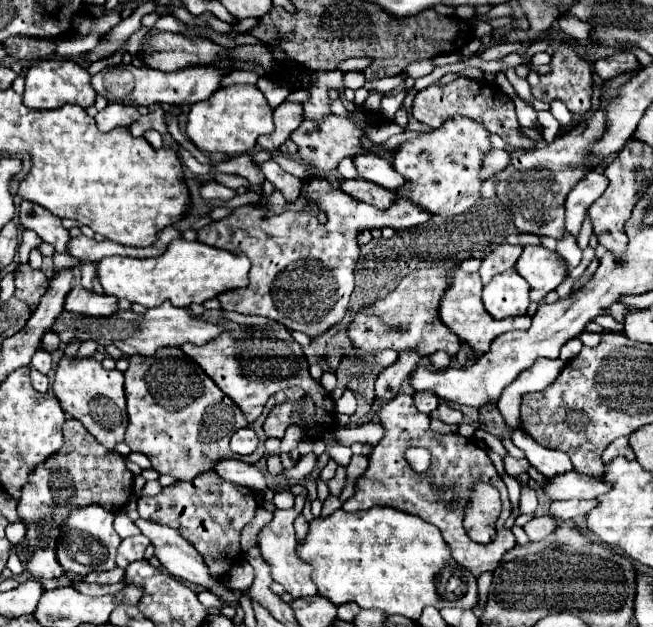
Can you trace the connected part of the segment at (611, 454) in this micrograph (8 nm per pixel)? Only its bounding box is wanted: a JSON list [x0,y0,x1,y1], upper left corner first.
[602,438,634,464]

